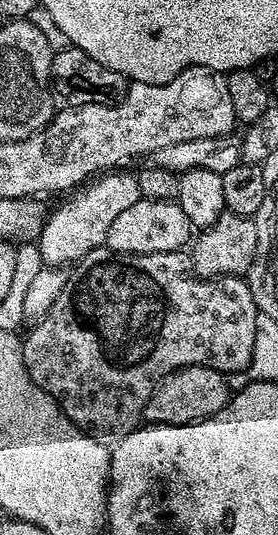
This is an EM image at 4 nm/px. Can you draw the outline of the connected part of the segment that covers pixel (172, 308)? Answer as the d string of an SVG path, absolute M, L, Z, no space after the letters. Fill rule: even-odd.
M99 248L85 254L81 260L69 271L64 292L56 299L56 304L40 321L29 327L30 335L22 342L22 359L24 368L30 379L42 389L47 396L65 412L67 418L89 438L95 438L98 442L113 444L124 440L132 431L143 425L142 413L157 388L158 383L173 370L179 370L185 366L207 366L213 370L220 370L229 376L237 374L239 370L245 370L246 365L252 360L252 352L258 335L258 315L260 313L256 300L248 297L245 289L238 290L237 281L211 280L199 278L194 272L194 264L189 253L182 250L172 252L156 252L155 254L117 254L115 250Z

